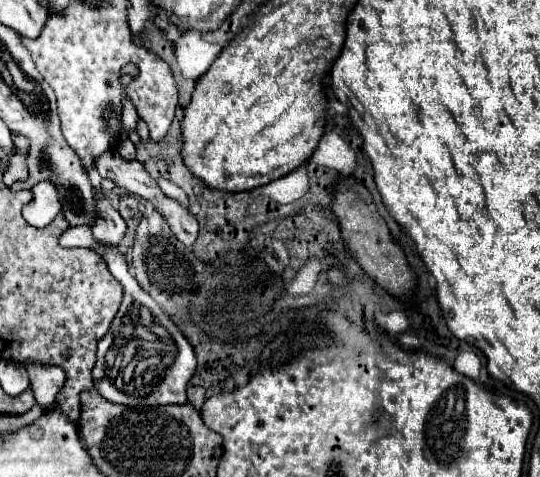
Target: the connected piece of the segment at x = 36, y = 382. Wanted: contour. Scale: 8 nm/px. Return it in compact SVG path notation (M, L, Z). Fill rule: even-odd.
M26 364L26 370L30 376L30 388L34 392L36 404L42 406L42 410L52 408L56 390L62 388L64 382L64 370L58 366L40 366L40 364Z

